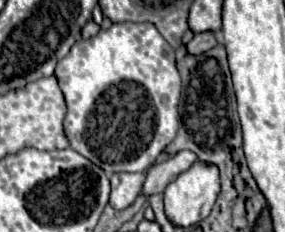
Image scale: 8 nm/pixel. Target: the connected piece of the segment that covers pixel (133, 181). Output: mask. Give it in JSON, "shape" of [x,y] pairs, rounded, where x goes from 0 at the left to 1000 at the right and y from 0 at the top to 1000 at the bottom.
{"shape":[[[421,741],[421,750],[393,750],[386,759],[386,793],[393,793],[393,828],[386,828],[386,888],[407,905],[428,905],[442,888],[456,888],[498,810],[505,784],[505,750],[477,741]]]}

